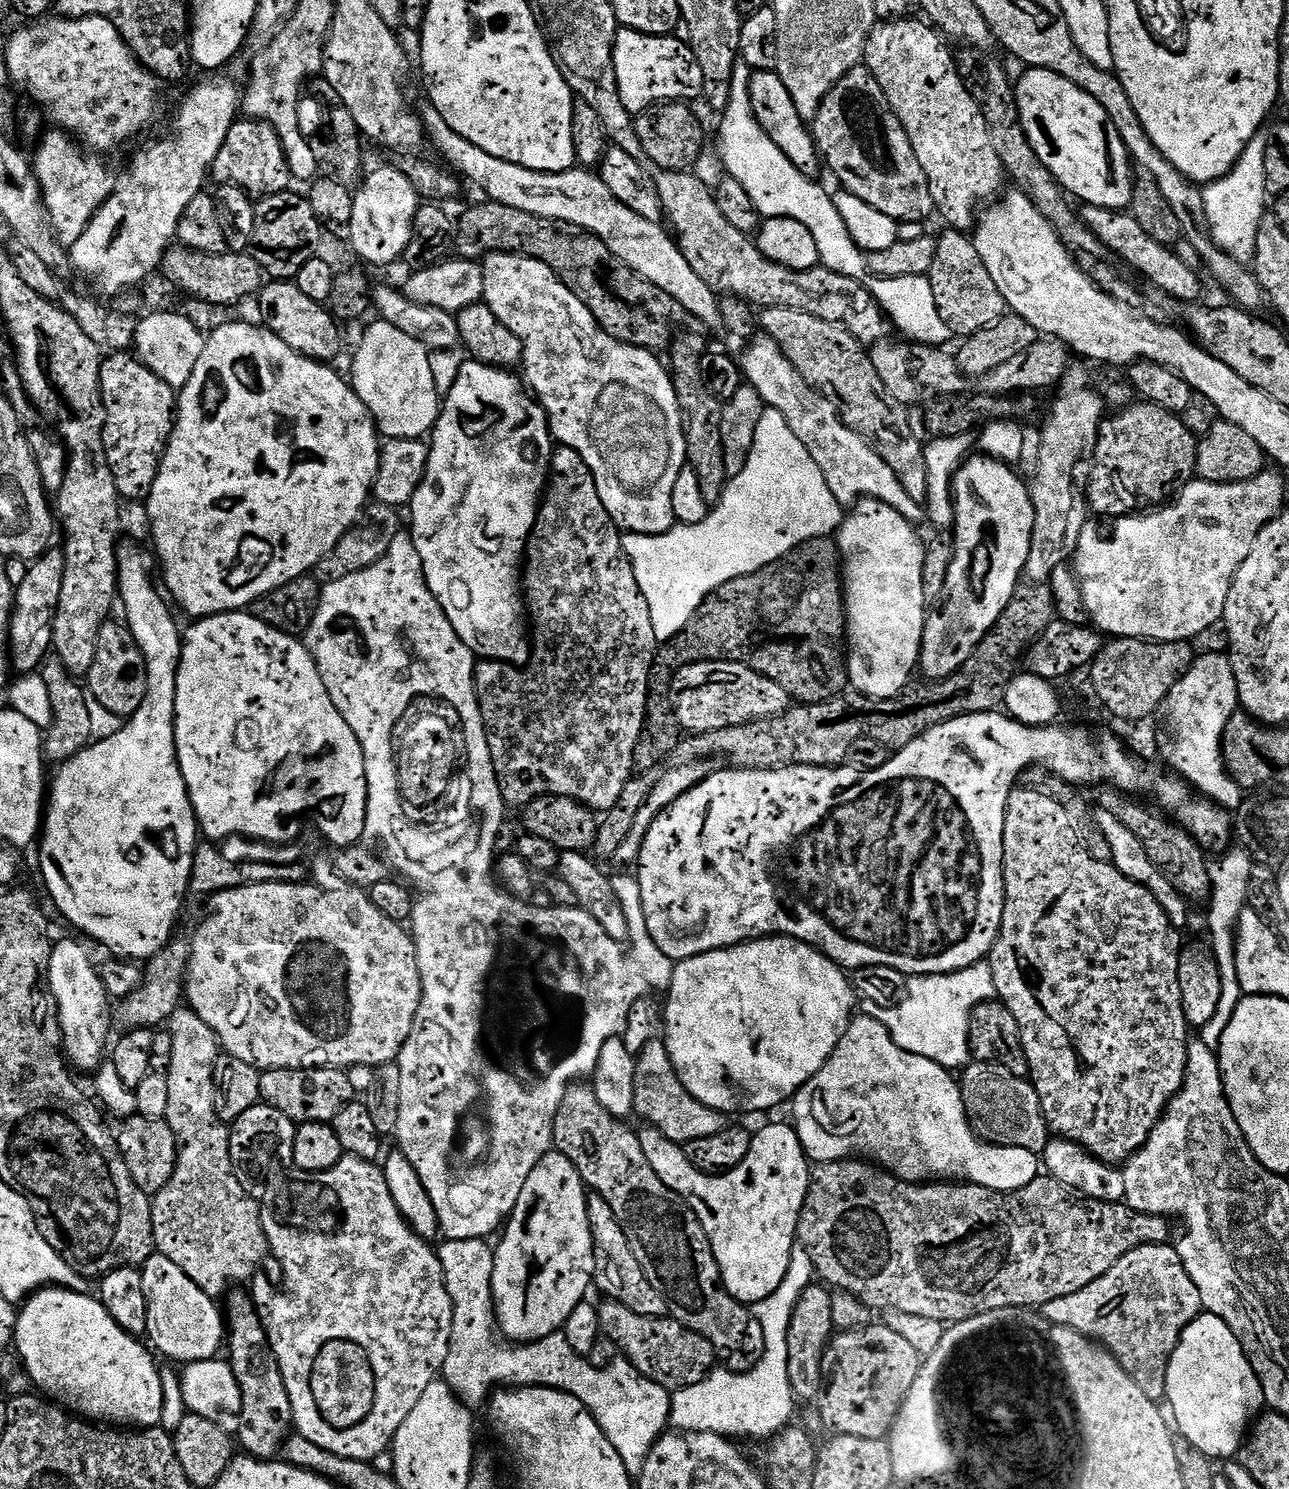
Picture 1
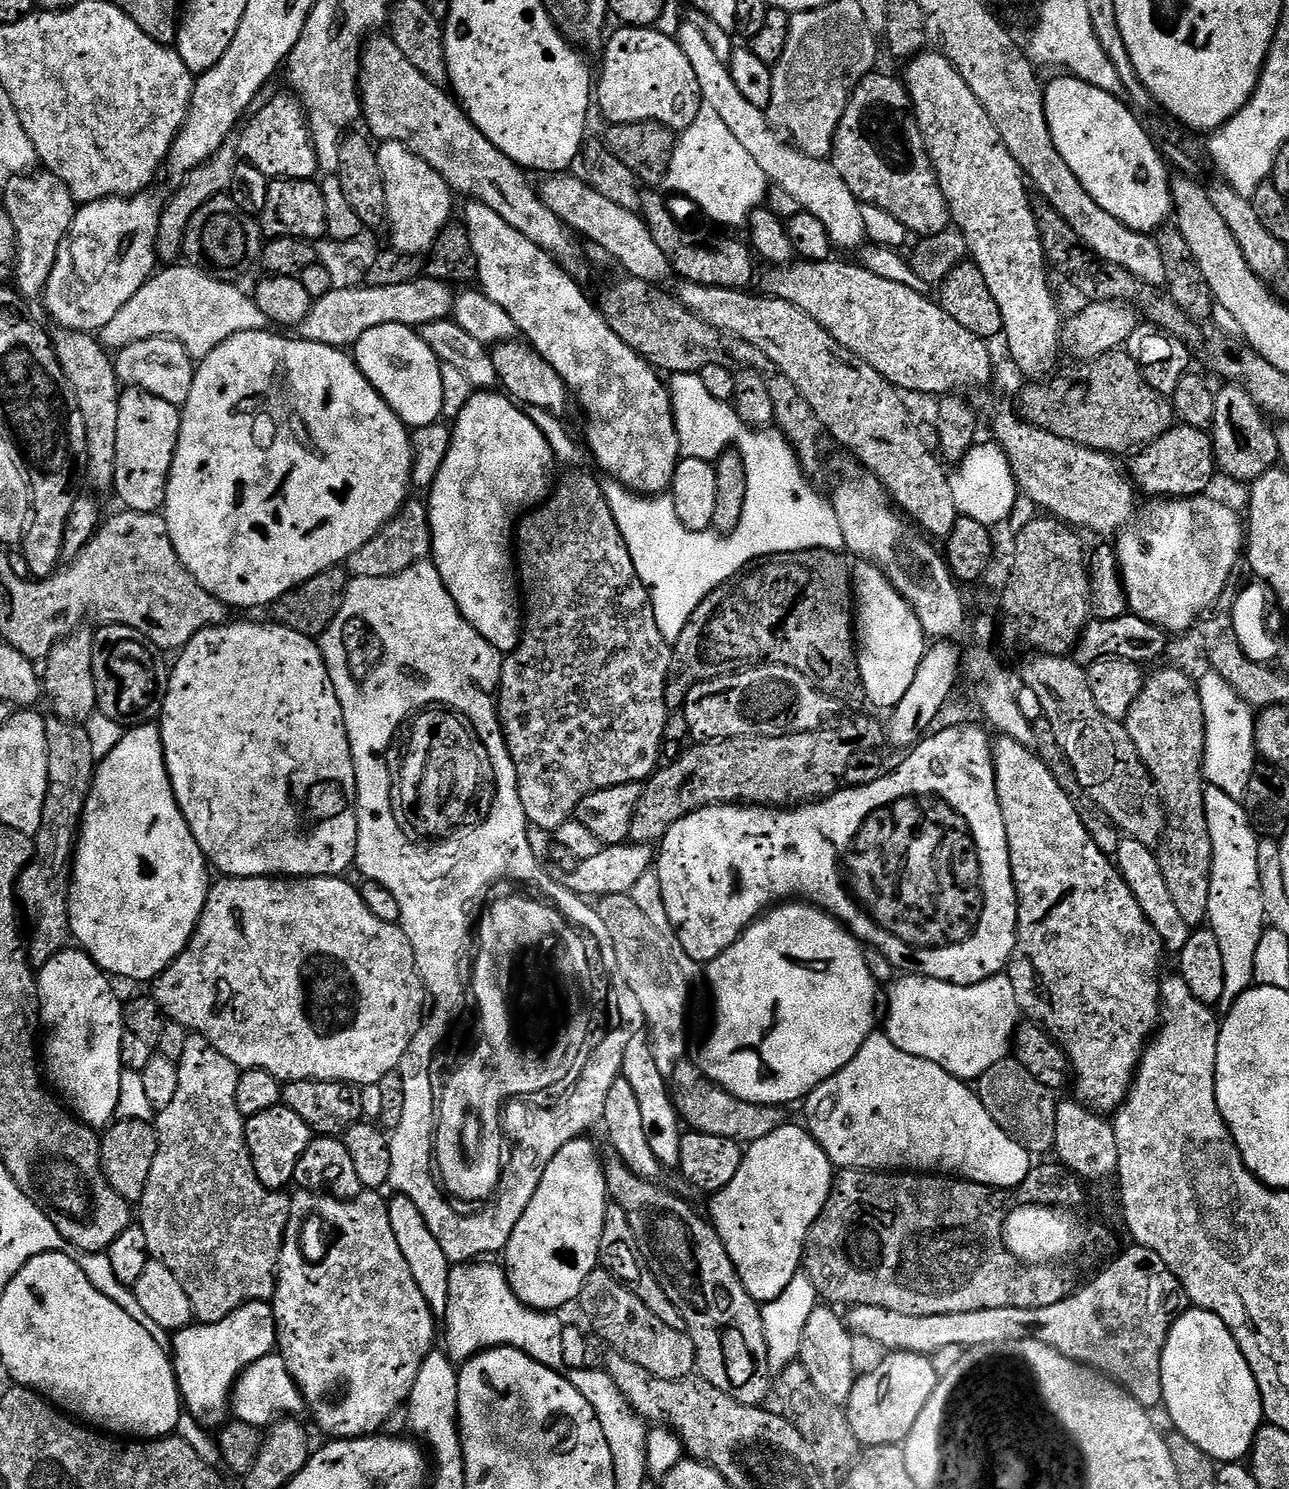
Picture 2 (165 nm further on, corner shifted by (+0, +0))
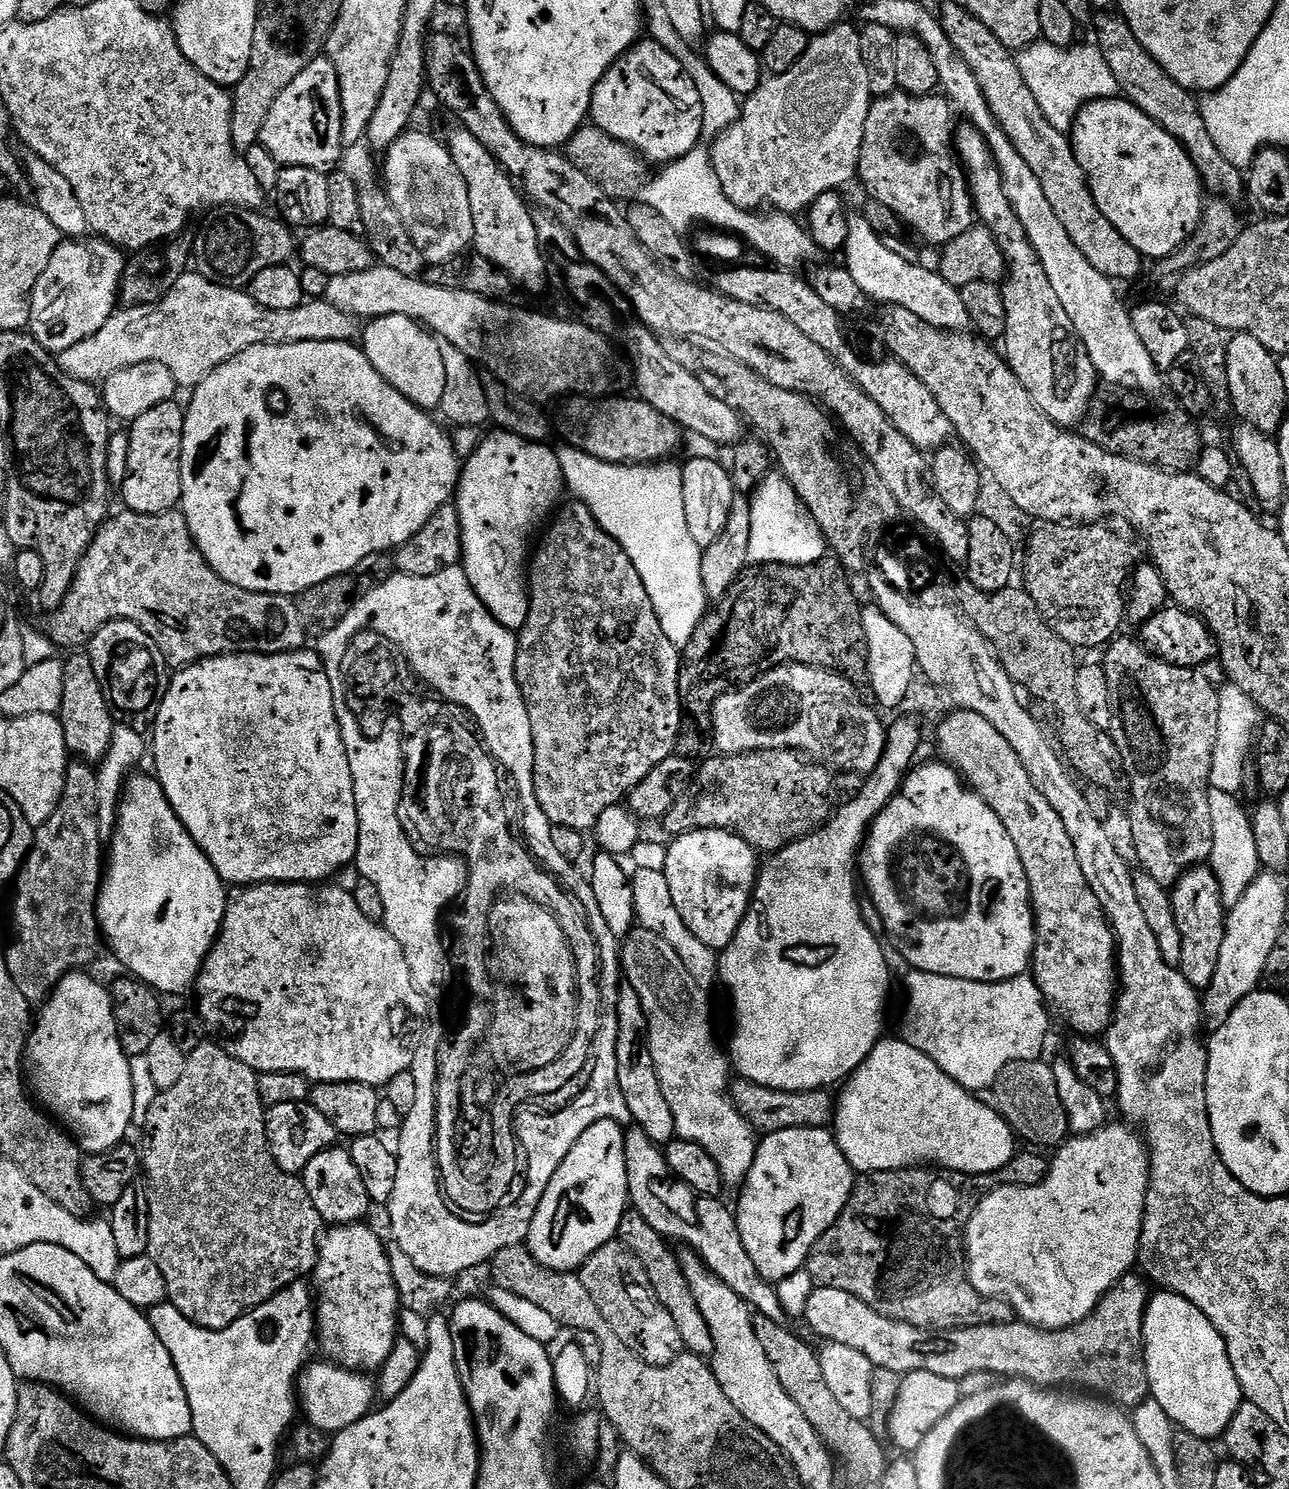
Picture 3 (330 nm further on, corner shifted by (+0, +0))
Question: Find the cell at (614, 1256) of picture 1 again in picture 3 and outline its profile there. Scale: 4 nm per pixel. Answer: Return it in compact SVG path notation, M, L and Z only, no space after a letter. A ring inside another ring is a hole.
M635 1210L625 1211L618 1239L636 1255L638 1262L646 1270L647 1285L658 1298L658 1302L662 1302L662 1306L670 1310L670 1318L674 1318L674 1323L678 1325L678 1334L682 1334L685 1349L693 1356L711 1357L714 1352L714 1338L710 1334L710 1326L706 1324L702 1310L698 1310L694 1294L690 1294L690 1282L686 1282L686 1274L682 1274L682 1266L676 1258L673 1245L662 1234L658 1234L658 1230L654 1230L654 1226L650 1226L650 1222L646 1222L646 1218L642 1218L642 1214Z

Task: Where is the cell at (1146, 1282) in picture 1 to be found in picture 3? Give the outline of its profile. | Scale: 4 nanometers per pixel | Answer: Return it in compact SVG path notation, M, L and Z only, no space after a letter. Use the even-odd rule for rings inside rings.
M1143 1275L1124 1276L1100 1299L1096 1309L1085 1320L1053 1332L1023 1322L979 1324L941 1332L930 1328L915 1328L906 1322L898 1322L894 1318L882 1315L866 1302L862 1302L862 1298L846 1294L846 1290L819 1286L813 1287L802 1320L821 1336L819 1338L821 1341L842 1342L842 1346L850 1346L861 1354L866 1354L873 1369L894 1370L901 1374L930 1370L930 1374L942 1374L942 1378L950 1378L957 1382L964 1382L967 1376L972 1376L975 1372L989 1372L992 1376L1000 1376L996 1378L1028 1380L1045 1390L1056 1390L1064 1386L1060 1384L1073 1384L1076 1388L1085 1388L1088 1391L1085 1393L1099 1394L1125 1410L1135 1410L1150 1396L1144 1361L1144 1315L1150 1299L1148 1288L1150 1289L1149 1281Z

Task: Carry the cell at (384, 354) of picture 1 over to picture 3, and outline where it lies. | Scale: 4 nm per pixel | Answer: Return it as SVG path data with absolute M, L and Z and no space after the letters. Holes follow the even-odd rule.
M377 316L367 327L362 332L362 347L374 370L419 408L439 409L442 393L446 391L446 366L442 362L442 350L438 350L437 337L424 325L405 316Z

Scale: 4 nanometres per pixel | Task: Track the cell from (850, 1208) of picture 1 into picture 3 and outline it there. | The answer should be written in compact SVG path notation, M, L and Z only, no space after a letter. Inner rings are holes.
M1020 1150L1001 1172L994 1172L991 1176L967 1176L961 1172L937 1170L931 1166L861 1175L855 1181L848 1205L842 1210L834 1226L830 1226L812 1248L806 1271L812 1275L813 1285L846 1290L846 1294L862 1298L862 1302L882 1315L898 1322L906 1322L915 1328L930 1328L941 1332L979 1324L1011 1324L1014 1313L1008 1301L987 1300L985 1296L976 1293L968 1280L962 1226L967 1225L981 1196L1005 1184L1041 1184L1048 1176L1049 1167L1047 1155L1036 1150Z

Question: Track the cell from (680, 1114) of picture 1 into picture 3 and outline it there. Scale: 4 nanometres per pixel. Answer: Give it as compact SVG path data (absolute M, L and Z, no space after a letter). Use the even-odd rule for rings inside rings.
M733 1079L730 1084L732 1103L746 1118L746 1122L758 1134L769 1136L778 1130L794 1130L795 1128L828 1128L836 1114L836 1100L831 1091L802 1090L787 1092L774 1090L766 1086L758 1086L749 1080Z

